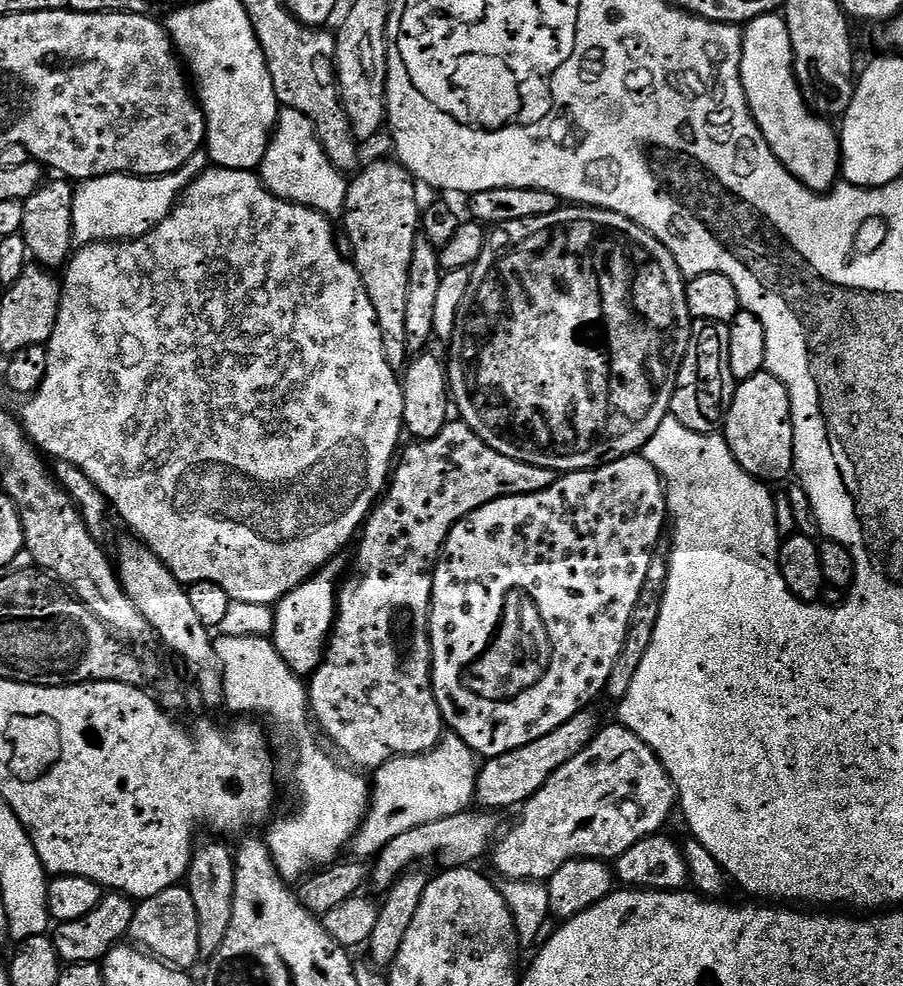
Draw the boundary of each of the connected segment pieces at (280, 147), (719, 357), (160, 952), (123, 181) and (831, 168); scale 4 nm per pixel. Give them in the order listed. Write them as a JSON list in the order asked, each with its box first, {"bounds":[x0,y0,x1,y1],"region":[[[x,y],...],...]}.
[{"bounds":[258,107,349,218],"region":[[[281,107],[276,131],[272,134],[258,175],[264,181],[265,188],[280,200],[313,208],[315,212],[321,212],[329,218],[343,217],[349,181],[345,173],[339,172],[324,153],[310,118],[298,110]]]},{"bounds":[670,320,738,434],"region":[[[693,320],[686,358],[670,398],[670,412],[682,426],[716,434],[724,427],[738,381],[730,370],[730,330],[723,320]]]},{"bounds":[128,887,201,970],"region":[[[187,887],[167,888],[148,900],[139,901],[132,913],[128,936],[157,960],[163,960],[174,968],[192,970],[201,955],[198,946],[198,910],[194,910],[194,898],[190,898]]]},{"bounds":[72,171,188,245],"region":[[[187,171],[165,176],[103,176],[83,181],[72,194],[72,235],[77,245],[113,240],[136,240],[154,230],[162,218],[172,213],[180,193],[188,187]]]},{"bounds":[740,15,840,193],"region":[[[783,15],[759,16],[748,21],[743,29],[744,53],[740,63],[740,77],[746,90],[748,108],[762,130],[772,153],[780,159],[782,166],[796,180],[801,180],[812,192],[827,193],[837,183],[836,171],[840,168],[840,140],[825,117],[808,107],[804,93],[796,82],[796,71],[792,69],[792,43]]]}]

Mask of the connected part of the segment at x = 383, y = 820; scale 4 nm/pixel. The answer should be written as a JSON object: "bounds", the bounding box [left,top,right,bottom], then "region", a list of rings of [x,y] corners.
{"bounds":[213,635,478,884],"region":[[[219,635],[213,639],[213,644],[223,670],[225,707],[238,712],[236,714],[240,716],[255,716],[254,714],[271,716],[281,734],[294,740],[299,751],[294,778],[301,793],[301,810],[280,818],[275,817],[267,825],[268,834],[264,836],[265,844],[270,850],[279,876],[289,884],[297,883],[308,875],[335,863],[341,857],[340,852],[355,834],[352,848],[356,852],[353,853],[360,858],[372,858],[390,841],[398,838],[398,834],[406,834],[406,830],[414,830],[414,826],[426,826],[426,822],[438,822],[442,818],[450,818],[459,812],[467,812],[473,807],[476,798],[478,757],[466,746],[466,742],[462,742],[462,738],[458,738],[455,734],[445,735],[440,743],[428,752],[420,752],[416,756],[395,756],[393,760],[387,760],[382,767],[375,769],[376,781],[372,784],[372,805],[369,806],[370,788],[362,777],[365,775],[356,773],[345,765],[340,766],[324,752],[318,740],[320,739],[319,725],[311,715],[307,685],[301,677],[289,670],[271,639],[263,636]]]}

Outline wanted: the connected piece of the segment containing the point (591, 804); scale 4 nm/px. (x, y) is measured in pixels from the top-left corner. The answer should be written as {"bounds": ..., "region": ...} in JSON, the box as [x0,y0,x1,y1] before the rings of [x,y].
{"bounds":[490,727,677,882],"region":[[[601,727],[596,737],[588,743],[566,766],[562,766],[554,775],[528,799],[523,805],[524,820],[520,820],[512,829],[505,831],[495,841],[490,861],[501,872],[503,879],[530,880],[547,882],[560,867],[571,860],[615,861],[617,856],[626,854],[634,842],[657,835],[668,820],[672,808],[677,807],[676,787],[672,785],[670,774],[662,762],[629,728]]]}

